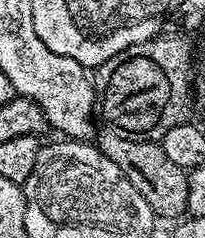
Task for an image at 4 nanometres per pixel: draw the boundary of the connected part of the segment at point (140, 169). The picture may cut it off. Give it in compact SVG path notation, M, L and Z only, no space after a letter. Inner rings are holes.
M106 126L97 133L96 146L140 190L144 202L154 212L155 217L168 218L177 221L187 215L188 206L188 172L187 169L176 166L176 162L171 162L168 154L164 154L161 143L153 140L133 140L122 133L114 131ZM102 132L102 133L101 133Z

